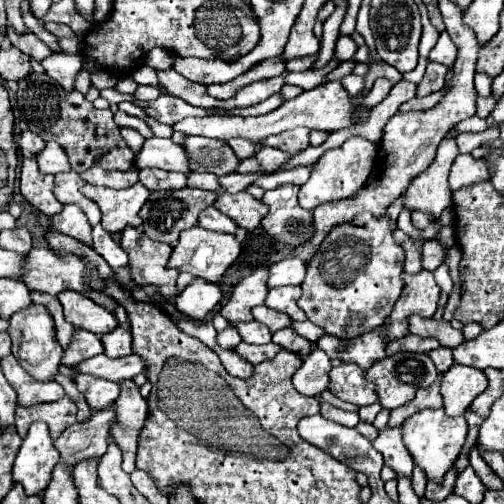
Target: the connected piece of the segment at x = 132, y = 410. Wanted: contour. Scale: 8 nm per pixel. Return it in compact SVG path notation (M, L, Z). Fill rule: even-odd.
M125 381L113 405L119 417L115 425L111 425L111 435L123 451L123 469L131 473L135 469L139 433L147 421L147 401L139 395L139 387L133 381Z

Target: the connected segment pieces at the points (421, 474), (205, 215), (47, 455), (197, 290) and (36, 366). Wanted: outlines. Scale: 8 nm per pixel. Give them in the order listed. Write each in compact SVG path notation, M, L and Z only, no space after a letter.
M415 465L411 479L413 479L413 489L415 489L415 493L419 493L419 497L423 497L425 485L427 485L427 475L425 475L425 471L423 471L419 465Z
M209 205L201 213L199 225L203 229L209 229L209 231L227 231L227 233L235 233L237 231L237 223L231 217L225 217L221 211L217 211L213 205Z
M37 421L29 427L27 437L17 451L13 463L13 481L21 483L27 495L37 495L47 487L51 471L59 459L61 455L53 445L47 423Z
M195 279L187 289L177 297L175 307L181 315L191 321L205 321L213 307L221 301L221 289L215 283Z
M33 303L27 309L13 313L13 317L9 319L7 333L11 335L11 341L13 341L11 351L19 359L23 369L37 381L53 381L55 375L59 373L63 349L59 349L59 343L55 341L55 325L53 325L53 317L47 313L47 309L43 309L43 305Z

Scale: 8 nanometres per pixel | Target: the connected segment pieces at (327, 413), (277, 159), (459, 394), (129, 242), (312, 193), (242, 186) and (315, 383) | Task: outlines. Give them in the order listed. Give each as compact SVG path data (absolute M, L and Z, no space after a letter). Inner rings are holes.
M321 401L321 415L325 419L331 419L331 421L335 421L339 425L345 425L345 427L355 427L359 423L359 415L355 411L343 411L343 409L331 407L323 401Z
M263 147L257 151L257 159L261 161L263 169L275 169L275 165L281 165L283 161L287 161L287 157L287 153L273 147Z
M455 363L449 371L443 373L441 381L445 413L463 415L465 409L473 403L473 399L485 389L487 389L487 377L483 371Z
M125 227L121 235L121 247L129 255L135 281L139 281L139 285L159 285L159 293L163 293L163 297L175 295L175 281L179 271L167 267L173 247L149 239L135 227Z
M349 137L341 147L327 151L313 165L309 181L305 185L301 185L299 205L303 209L305 209L305 205L307 205L307 209L313 209L315 205L323 205L327 201L354 196L369 179L373 165L375 165L375 157L377 157L377 143L371 143L363 137Z
M241 173L223 175L221 177L221 187L227 193L239 193L239 191L245 191L255 179L257 179L257 175L241 175Z
M313 349L307 359L303 361L301 369L293 375L293 385L299 393L317 397L321 395L329 385L329 371L331 371L331 359L321 351Z

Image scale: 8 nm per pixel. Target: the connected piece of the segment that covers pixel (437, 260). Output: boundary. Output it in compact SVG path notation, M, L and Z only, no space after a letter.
M433 239L431 241L423 241L421 253L423 253L423 267L431 269L431 271L435 271L441 265L443 257L445 257L443 247L439 245L439 241L433 241Z

